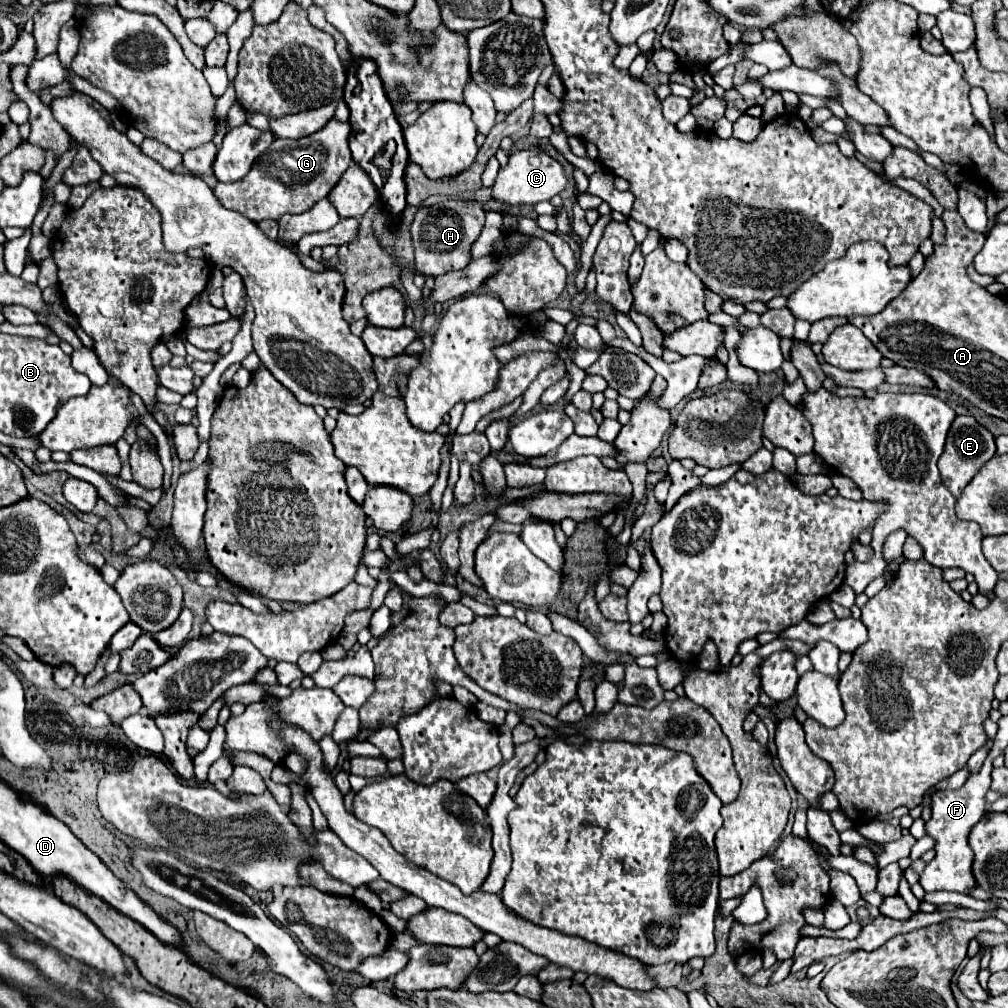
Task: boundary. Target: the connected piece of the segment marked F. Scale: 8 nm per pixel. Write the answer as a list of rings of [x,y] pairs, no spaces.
[[[991,758],[985,760],[979,772],[969,774],[967,782],[959,790],[945,790],[945,792],[935,792],[933,802],[931,802],[931,818],[925,824],[925,834],[935,840],[935,858],[927,864],[925,872],[919,878],[919,884],[927,892],[935,890],[953,890],[953,892],[963,892],[967,894],[969,888],[975,886],[975,878],[971,874],[971,862],[973,862],[973,850],[967,844],[969,830],[983,818],[987,810],[987,800],[985,794],[991,788]]]

